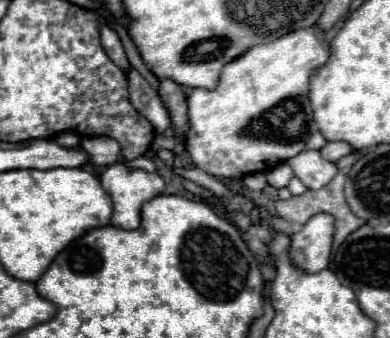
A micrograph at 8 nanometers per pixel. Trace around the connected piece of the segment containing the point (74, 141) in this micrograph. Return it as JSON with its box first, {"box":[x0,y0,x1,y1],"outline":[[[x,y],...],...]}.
{"box":[55,132,81,148],"outline":[[[63,132],[61,136],[55,138],[55,142],[59,146],[63,146],[63,148],[79,148],[81,146],[81,138],[77,134],[73,134],[73,132]]]}

